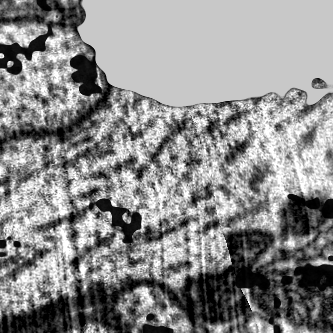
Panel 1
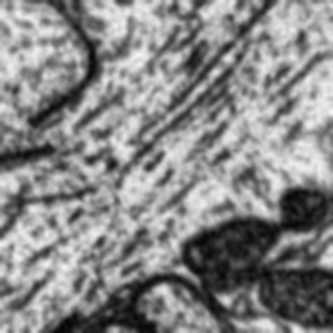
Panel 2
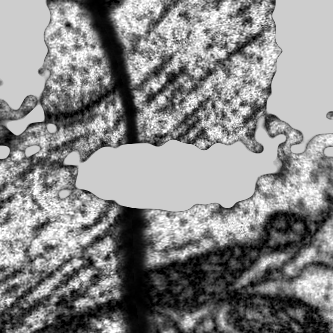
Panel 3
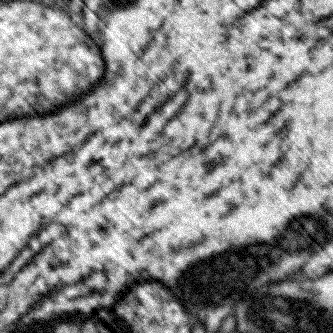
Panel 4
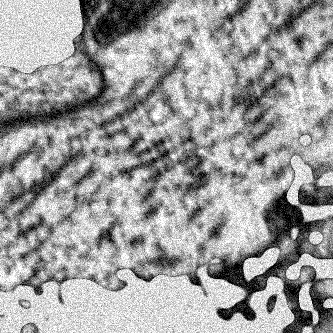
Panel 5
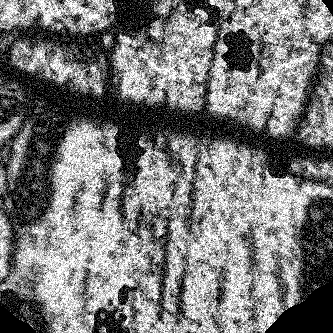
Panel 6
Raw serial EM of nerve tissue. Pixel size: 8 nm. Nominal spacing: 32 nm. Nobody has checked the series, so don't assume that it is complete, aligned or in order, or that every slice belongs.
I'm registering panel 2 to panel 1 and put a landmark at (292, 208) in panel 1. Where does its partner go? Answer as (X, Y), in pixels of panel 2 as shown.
(291, 201)

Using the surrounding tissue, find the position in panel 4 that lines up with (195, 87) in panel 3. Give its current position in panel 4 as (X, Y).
(213, 85)

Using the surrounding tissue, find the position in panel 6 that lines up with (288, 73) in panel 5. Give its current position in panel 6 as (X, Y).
(143, 290)

